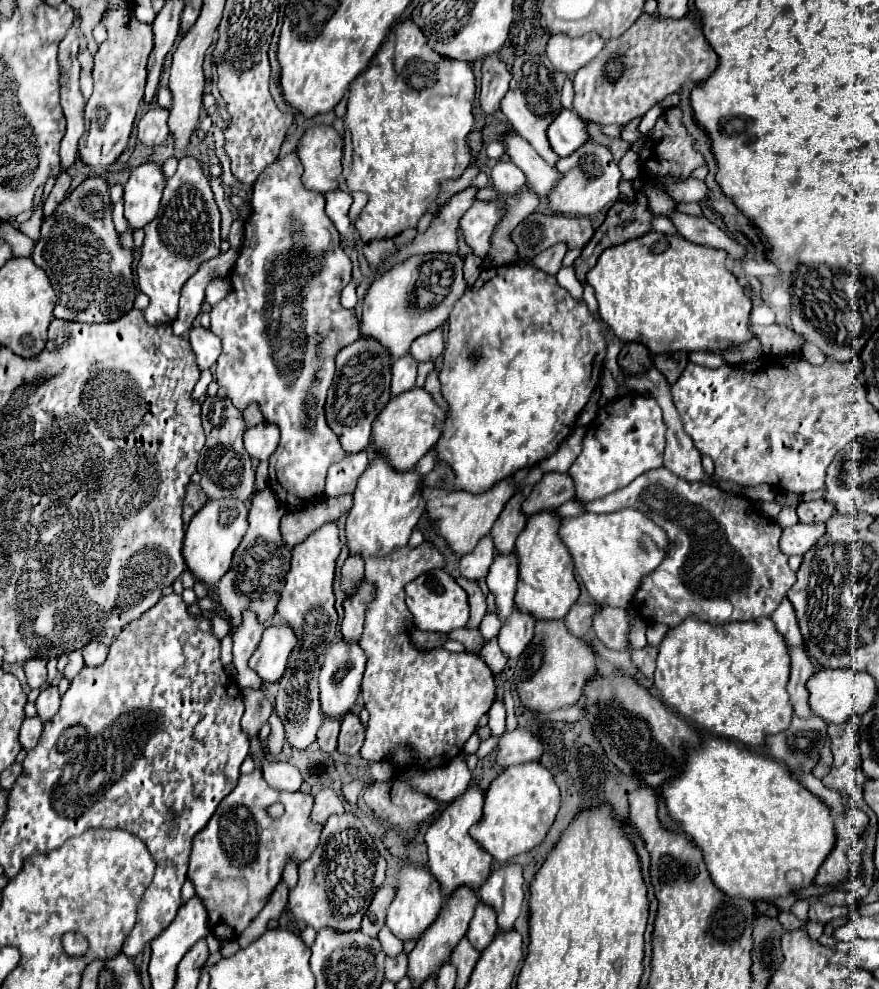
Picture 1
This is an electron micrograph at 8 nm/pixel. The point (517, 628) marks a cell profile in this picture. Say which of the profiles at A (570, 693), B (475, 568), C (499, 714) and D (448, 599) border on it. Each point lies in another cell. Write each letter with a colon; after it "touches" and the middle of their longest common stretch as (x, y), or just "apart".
A: touches (530, 639)
B: apart
C: apart
D: apart

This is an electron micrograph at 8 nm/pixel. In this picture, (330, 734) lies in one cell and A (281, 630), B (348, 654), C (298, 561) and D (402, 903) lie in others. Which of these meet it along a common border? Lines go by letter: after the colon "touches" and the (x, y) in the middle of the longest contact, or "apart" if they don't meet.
A: apart
B: touches (331, 717)
C: touches (318, 727)
D: apart

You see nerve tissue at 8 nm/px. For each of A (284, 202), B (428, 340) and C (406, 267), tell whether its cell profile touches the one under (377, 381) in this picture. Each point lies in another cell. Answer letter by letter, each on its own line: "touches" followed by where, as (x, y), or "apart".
A: touches (328, 391)
B: apart
C: touches (379, 343)

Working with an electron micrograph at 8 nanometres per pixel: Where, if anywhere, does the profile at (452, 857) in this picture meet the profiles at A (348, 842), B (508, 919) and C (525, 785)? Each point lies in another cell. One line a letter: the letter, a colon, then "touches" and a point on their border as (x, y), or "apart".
A: apart
B: touches (486, 879)
C: touches (475, 839)

